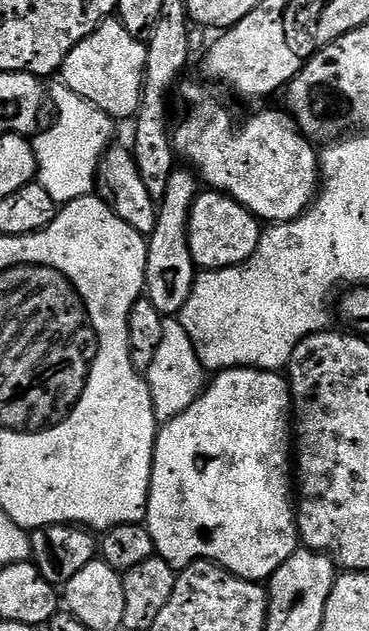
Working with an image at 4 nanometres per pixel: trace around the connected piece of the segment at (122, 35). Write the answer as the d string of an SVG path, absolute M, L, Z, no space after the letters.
M107 19L101 21L64 59L60 70L61 84L68 86L80 99L86 101L87 106L99 109L102 113L107 113L110 117L130 117L133 118L140 107L142 98L142 84L146 74L146 47L145 44L135 34L129 33L122 26L122 22L117 19Z

